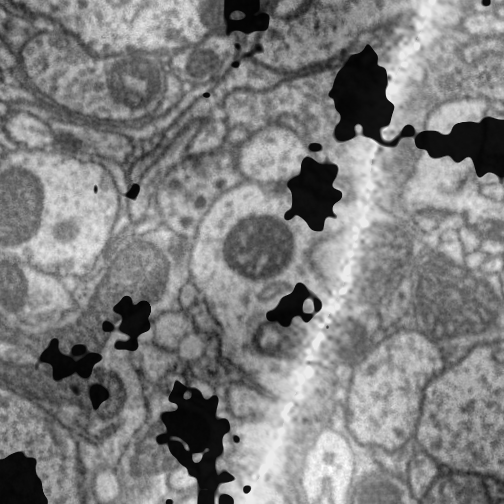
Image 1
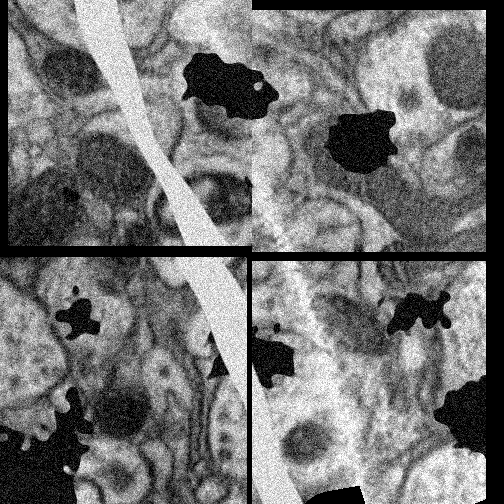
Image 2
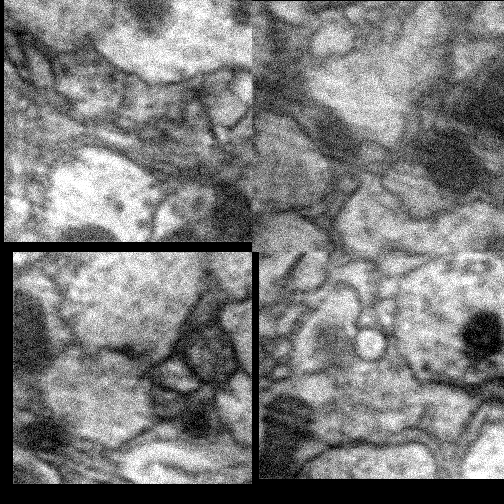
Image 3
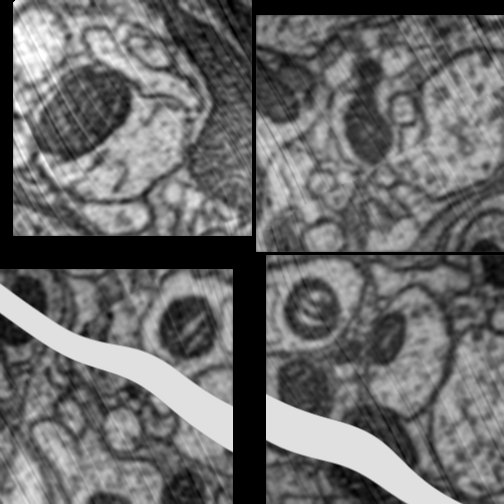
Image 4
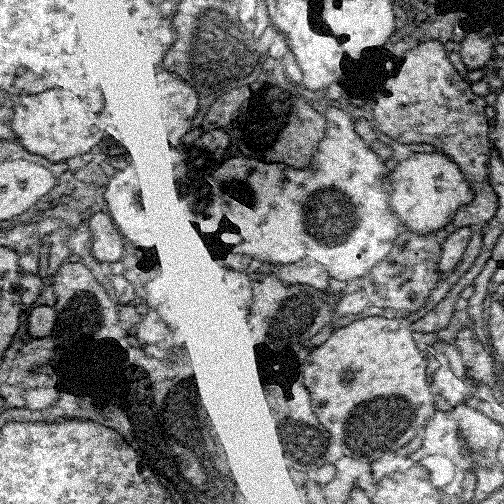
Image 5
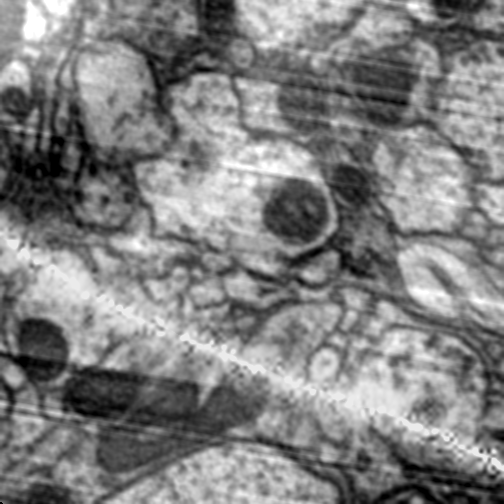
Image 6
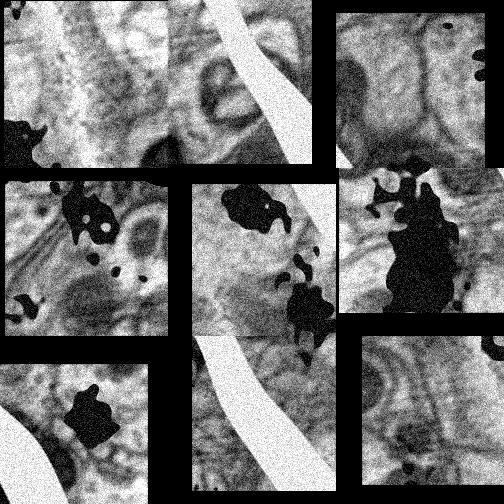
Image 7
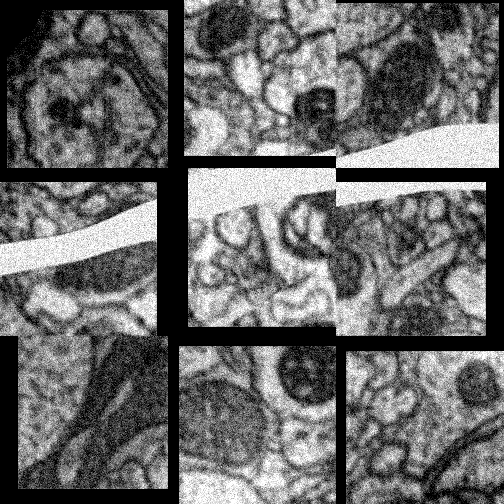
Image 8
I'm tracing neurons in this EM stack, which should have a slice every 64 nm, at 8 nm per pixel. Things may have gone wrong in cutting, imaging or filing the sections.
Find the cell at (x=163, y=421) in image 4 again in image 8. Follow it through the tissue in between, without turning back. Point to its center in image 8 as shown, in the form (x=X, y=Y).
(x=386, y=373)

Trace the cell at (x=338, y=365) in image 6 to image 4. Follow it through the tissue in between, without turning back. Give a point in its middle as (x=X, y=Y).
(x=404, y=110)

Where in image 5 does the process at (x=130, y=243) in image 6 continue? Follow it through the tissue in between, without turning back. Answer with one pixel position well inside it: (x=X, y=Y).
(x=311, y=270)

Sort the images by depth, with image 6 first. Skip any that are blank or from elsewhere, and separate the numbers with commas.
6, 3, 5, 1, 2, 7, 8, 4

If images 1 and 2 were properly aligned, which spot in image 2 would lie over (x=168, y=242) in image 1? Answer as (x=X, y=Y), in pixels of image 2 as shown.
(x=311, y=127)

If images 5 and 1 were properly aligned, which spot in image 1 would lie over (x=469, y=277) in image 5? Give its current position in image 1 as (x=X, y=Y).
(x=171, y=130)

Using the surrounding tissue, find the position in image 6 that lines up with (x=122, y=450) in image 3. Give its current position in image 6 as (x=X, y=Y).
(x=406, y=236)

